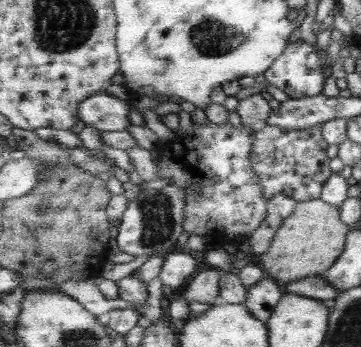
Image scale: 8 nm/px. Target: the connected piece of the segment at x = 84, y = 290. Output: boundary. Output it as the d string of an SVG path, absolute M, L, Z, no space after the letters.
M70 280L58 285L58 290L62 293L71 295L78 302L82 302L92 314L106 314L111 310L124 309L127 302L118 297L116 300L110 300L102 294L98 286L93 284L93 280Z

